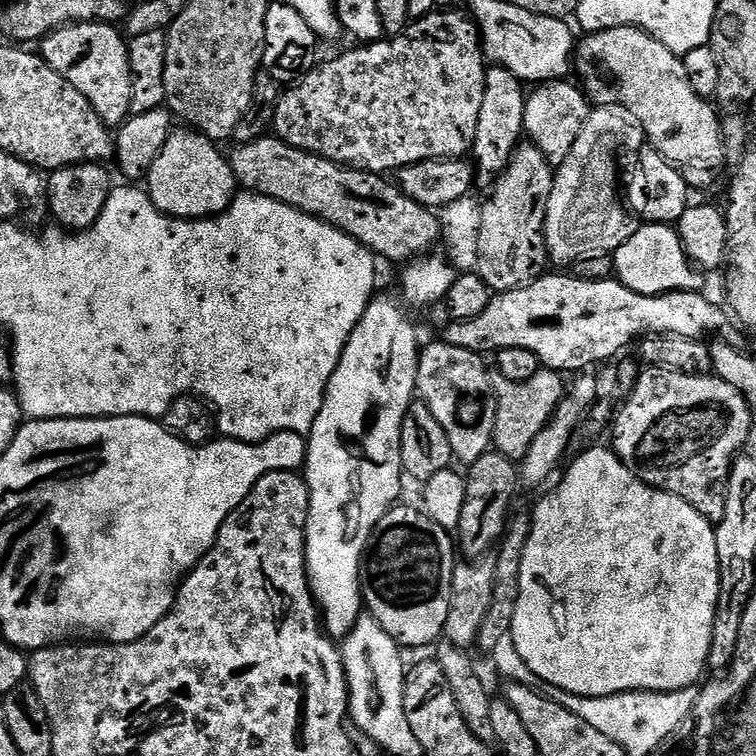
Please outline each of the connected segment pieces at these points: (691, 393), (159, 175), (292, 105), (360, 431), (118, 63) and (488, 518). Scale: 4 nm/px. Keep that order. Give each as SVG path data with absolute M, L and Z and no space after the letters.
M651 366L645 367L637 375L630 391L632 393L629 394L628 401L621 406L617 416L615 413L610 424L611 451L644 484L690 502L690 506L694 506L694 510L698 510L698 514L705 516L711 524L720 524L726 510L728 475L732 461L741 455L743 448L740 447L747 442L754 424L746 398L742 398L742 394L738 394L738 390L730 386L730 382L715 374L691 376Z
M177 127L166 138L166 146L162 146L162 154L158 154L154 166L150 166L150 174L146 181L148 197L154 202L159 212L168 216L176 216L180 220L204 220L208 216L217 216L232 205L238 195L238 185L234 178L234 170L228 165L228 156L220 153L217 141L201 132L189 130L187 127Z
M437 10L428 16L423 16L421 20L411 21L408 29L400 36L381 38L365 43L363 46L352 47L356 48L334 57L333 60L326 61L325 64L324 61L317 63L315 68L311 68L305 76L301 76L279 97L272 123L277 137L282 138L284 143L289 144L291 148L312 152L315 156L321 156L345 168L357 168L363 172L377 174L388 174L388 171L391 173L393 170L399 170L423 160L454 160L469 155L474 142L474 130L478 130L478 113L482 110L482 94L486 90L484 77L486 61L480 30L467 11Z
M377 295L366 314L362 314L358 326L354 326L328 389L324 391L322 410L306 436L306 479L310 502L308 525L304 528L304 559L308 566L308 583L322 613L322 623L333 638L349 636L362 615L360 558L374 526L390 509L397 507L399 501L396 499L400 496L400 476L404 472L400 453L402 422L417 395L419 361L416 328L407 310L398 301Z
M68 24L39 41L38 52L55 72L62 74L98 114L102 123L116 130L131 113L131 68L128 43L114 24Z
M490 450L482 458L478 458L476 462L467 467L464 477L464 485L466 486L465 505L462 506L461 519L458 521L456 540L461 553L463 555L465 553L467 559L479 559L481 556L487 555L493 549L495 543L503 537L510 516L508 508L512 502L514 486L520 480L519 473L517 465L512 460L498 451Z

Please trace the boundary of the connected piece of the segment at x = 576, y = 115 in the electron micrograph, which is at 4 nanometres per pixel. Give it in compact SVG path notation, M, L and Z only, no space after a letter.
M571 79L545 80L537 83L536 88L526 96L526 118L524 119L524 135L554 166L566 162L570 150L574 150L574 142L578 142L578 134L582 134L582 126L586 126L586 118L591 114L593 105L584 94L584 89L571 84Z

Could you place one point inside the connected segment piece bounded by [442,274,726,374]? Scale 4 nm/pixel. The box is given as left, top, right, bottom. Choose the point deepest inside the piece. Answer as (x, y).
(569, 324)

